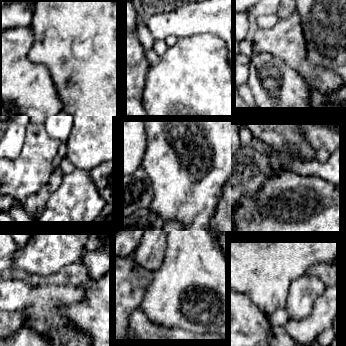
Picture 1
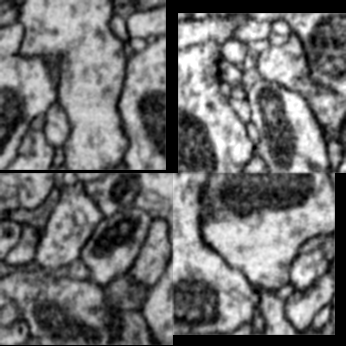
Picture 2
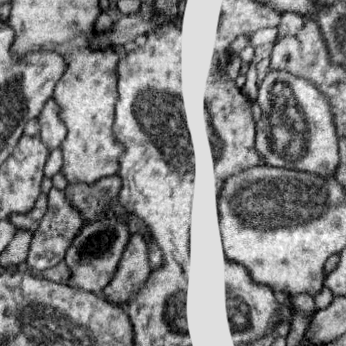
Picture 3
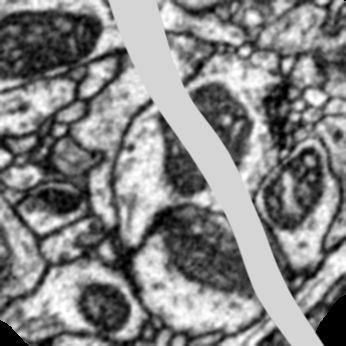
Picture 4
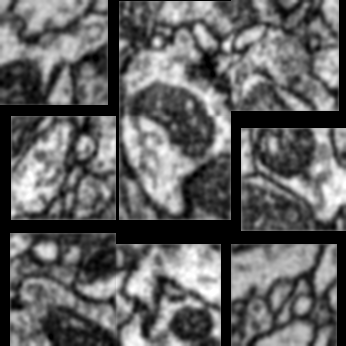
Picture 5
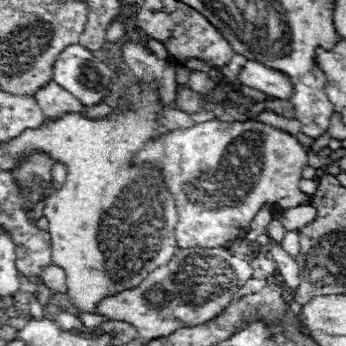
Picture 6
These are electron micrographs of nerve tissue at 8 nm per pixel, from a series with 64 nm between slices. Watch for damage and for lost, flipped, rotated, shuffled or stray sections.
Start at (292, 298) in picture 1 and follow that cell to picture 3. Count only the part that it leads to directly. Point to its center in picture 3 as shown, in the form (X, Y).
(344, 280)

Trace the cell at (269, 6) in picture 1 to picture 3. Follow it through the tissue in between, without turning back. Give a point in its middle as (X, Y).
(180, 129)

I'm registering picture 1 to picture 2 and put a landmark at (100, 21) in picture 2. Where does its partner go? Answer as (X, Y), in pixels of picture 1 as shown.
(108, 26)

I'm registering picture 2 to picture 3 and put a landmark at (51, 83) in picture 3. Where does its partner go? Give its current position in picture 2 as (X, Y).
(59, 80)

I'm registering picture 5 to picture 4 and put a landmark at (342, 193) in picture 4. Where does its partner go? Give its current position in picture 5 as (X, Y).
(308, 96)

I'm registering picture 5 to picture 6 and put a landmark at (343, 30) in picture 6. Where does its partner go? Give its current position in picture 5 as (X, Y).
(1, 14)

